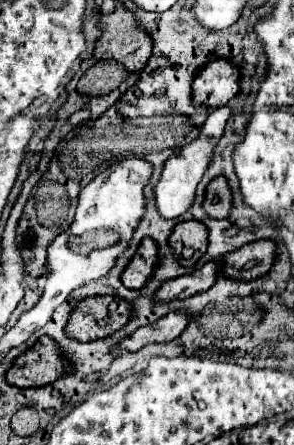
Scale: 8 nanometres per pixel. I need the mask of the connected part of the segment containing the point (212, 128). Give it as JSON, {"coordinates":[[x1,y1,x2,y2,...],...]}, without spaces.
{"coordinates":[[218,107,212,111,212,115,208,115,206,123,204,123,204,129,200,133,200,137,186,145,178,155,170,157,164,165,164,171,162,171,162,177,158,181,158,185,154,187,154,197,156,197,156,205,158,205,158,211,162,213,162,217,166,219,174,219,174,217,180,217,182,213,188,211,188,207,194,203,194,195,196,195,196,185,200,183,202,175,206,173,210,161,212,161,212,153,214,153,214,147,216,143,220,141,220,137,224,135,224,127,226,127,226,121,230,119,232,111,230,107]]}

